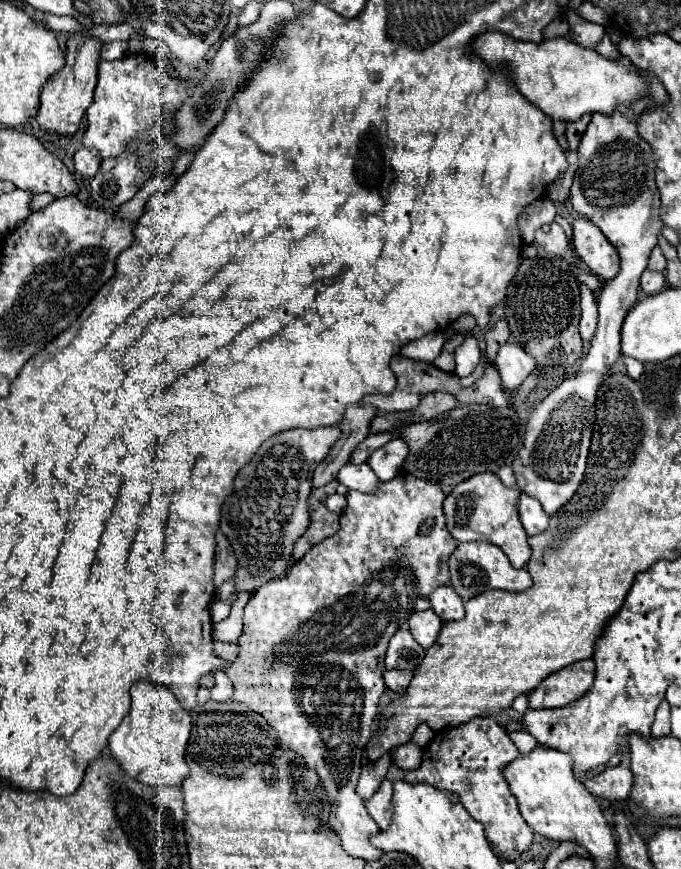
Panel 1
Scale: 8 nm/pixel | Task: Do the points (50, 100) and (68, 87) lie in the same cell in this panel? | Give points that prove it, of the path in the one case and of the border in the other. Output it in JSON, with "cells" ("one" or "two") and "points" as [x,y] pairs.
{"cells":"one","points":[[61,105]]}

